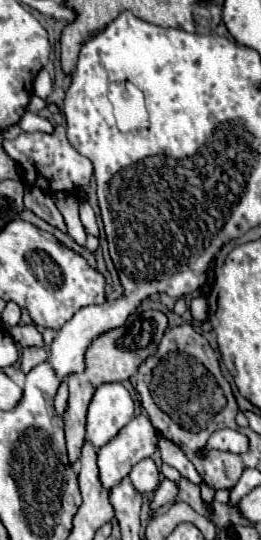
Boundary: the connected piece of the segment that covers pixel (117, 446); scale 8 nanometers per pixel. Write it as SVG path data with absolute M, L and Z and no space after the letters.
M145 414L133 418L109 444L97 450L99 482L111 492L131 468L157 450L159 434Z

